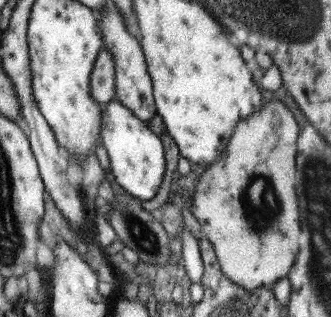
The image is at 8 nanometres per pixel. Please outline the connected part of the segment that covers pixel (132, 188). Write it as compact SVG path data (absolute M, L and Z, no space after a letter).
M111 100L103 106L100 139L108 151L111 173L127 193L141 201L151 201L165 175L163 142L148 128L147 123L135 117L119 100Z

